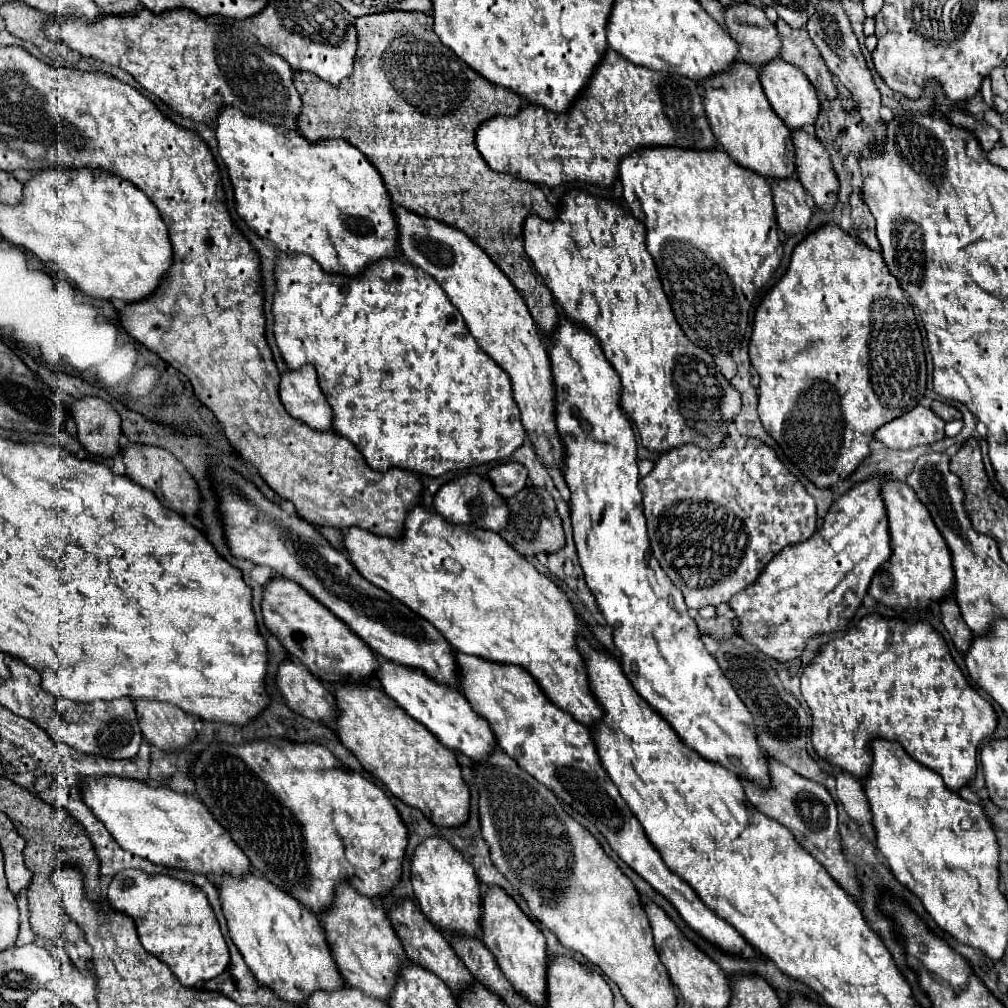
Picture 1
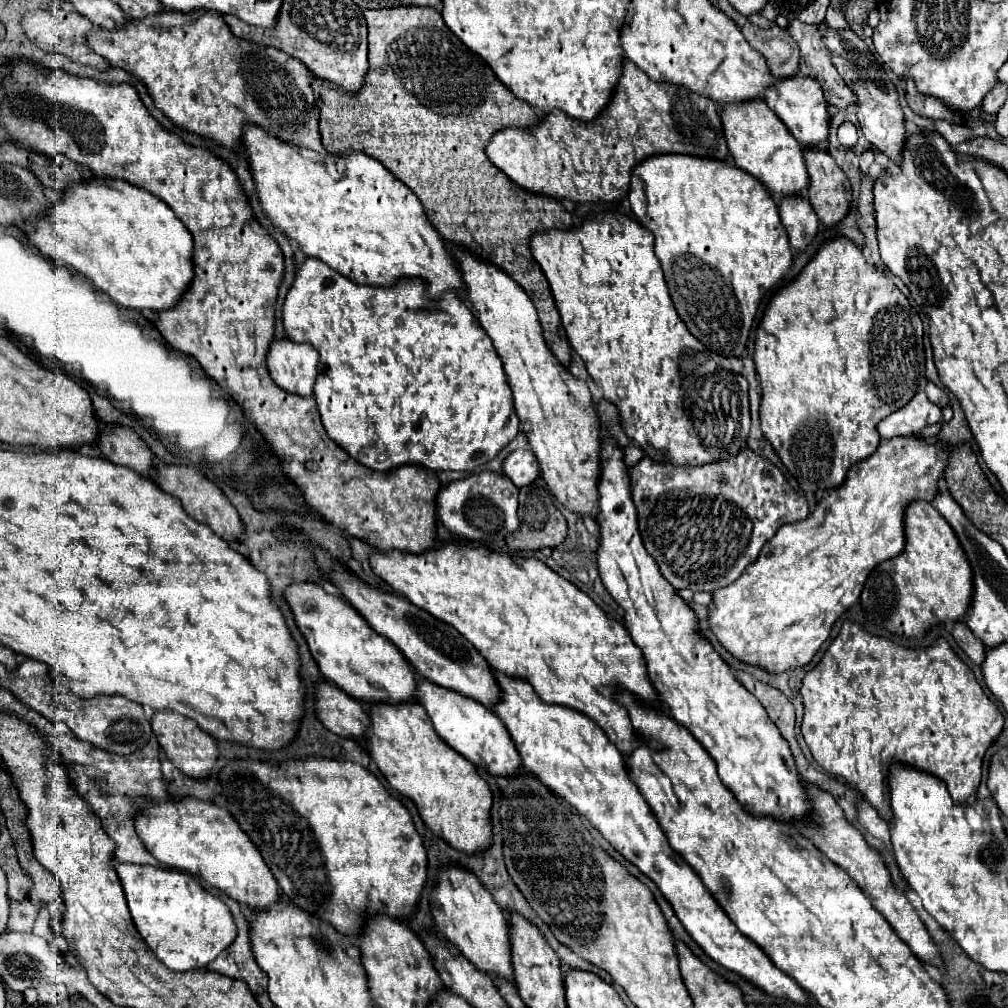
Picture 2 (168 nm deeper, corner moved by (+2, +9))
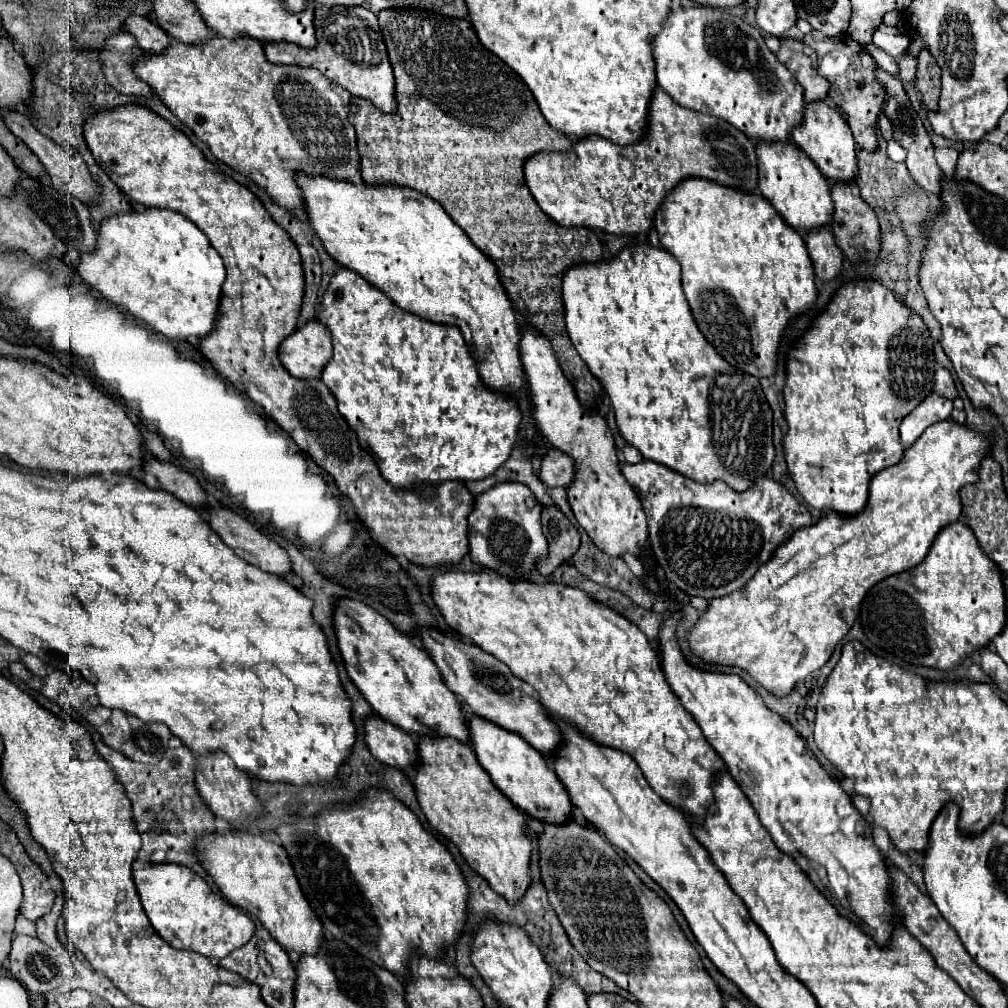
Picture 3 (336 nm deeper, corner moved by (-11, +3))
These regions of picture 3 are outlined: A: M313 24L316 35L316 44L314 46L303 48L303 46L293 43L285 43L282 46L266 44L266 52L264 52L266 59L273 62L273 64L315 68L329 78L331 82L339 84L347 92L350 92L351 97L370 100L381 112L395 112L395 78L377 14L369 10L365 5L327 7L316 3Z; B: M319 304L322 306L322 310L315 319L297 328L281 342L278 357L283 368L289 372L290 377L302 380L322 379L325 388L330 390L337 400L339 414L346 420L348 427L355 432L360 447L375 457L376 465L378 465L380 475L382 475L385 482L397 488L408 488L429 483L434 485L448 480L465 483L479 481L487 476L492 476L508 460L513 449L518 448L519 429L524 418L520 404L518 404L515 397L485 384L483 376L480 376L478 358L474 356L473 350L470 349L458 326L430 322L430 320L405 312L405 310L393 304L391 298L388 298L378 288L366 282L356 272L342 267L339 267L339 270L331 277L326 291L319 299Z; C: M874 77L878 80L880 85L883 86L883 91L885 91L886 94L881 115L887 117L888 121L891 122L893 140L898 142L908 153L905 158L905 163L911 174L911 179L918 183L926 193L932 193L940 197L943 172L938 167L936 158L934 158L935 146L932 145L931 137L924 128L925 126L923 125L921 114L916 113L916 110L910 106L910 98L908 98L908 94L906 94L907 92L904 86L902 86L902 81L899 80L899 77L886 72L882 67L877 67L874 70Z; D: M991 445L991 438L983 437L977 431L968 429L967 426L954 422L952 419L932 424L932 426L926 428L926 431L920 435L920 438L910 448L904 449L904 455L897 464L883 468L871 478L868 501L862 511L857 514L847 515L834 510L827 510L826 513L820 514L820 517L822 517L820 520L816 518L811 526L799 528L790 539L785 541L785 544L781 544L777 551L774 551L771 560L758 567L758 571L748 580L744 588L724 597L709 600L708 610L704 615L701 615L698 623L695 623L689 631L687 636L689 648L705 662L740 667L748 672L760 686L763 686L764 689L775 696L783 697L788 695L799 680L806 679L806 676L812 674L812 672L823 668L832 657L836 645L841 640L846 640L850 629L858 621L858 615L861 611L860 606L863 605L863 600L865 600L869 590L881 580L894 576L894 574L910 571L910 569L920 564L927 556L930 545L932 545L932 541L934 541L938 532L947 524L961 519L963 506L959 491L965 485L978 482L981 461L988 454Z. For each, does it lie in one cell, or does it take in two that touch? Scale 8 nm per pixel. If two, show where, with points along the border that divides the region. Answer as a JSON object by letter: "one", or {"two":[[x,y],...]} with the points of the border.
{"A":"one","B":{"two":[[315,319],[326,329],[332,347],[332,355],[323,367],[321,378]]},"C":"one","D":"one"}

